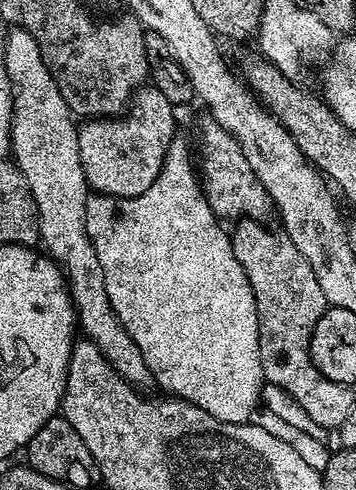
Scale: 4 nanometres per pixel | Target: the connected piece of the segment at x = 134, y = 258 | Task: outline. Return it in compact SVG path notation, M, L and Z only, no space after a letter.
M175 140L167 150L165 160L161 164L161 172L157 172L157 180L132 198L111 198L108 194L92 193L87 199L87 231L89 240L97 252L97 260L101 266L101 276L105 278L105 292L109 295L109 304L113 312L117 312L117 320L129 336L133 336L133 342L137 348L141 348L141 356L145 356L145 364L149 364L149 372L156 383L164 386L168 395L182 401L191 402L197 408L209 412L222 422L246 423L254 415L261 402L261 395L265 385L263 369L261 368L261 352L259 351L259 325L257 324L257 304L253 296L253 288L249 288L249 280L245 276L245 268L233 256L233 244L231 235L225 229L222 230L215 214L209 208L207 199L204 198L200 181L197 179L193 164L187 160L187 150Z

